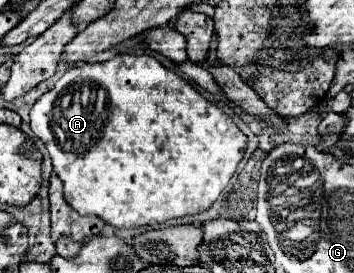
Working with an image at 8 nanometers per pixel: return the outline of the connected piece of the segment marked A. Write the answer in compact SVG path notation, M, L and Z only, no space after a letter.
M119 53L109 61L103 63L85 63L71 67L51 91L47 91L31 109L31 131L45 143L51 161L53 161L53 171L57 177L63 181L63 195L65 201L79 213L83 215L97 215L105 223L115 225L119 229L129 229L129 227L139 227L139 225L157 225L167 219L177 219L183 215L193 215L197 211L203 211L215 203L219 193L227 187L229 179L233 177L237 163L241 161L245 147L247 147L247 137L239 131L239 127L233 123L233 119L223 113L223 109L213 105L213 111L209 111L209 101L197 93L185 79L181 79L177 73L171 69L165 69L155 57L151 55L129 55L129 53Z

